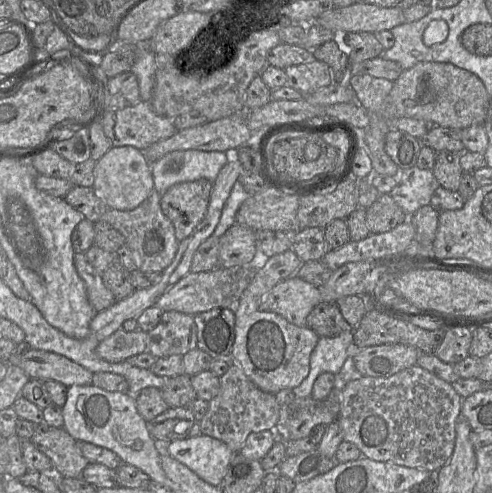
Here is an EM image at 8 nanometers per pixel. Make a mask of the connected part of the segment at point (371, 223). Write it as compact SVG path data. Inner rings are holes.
M389 193L380 194L379 198L365 209L365 212L366 223L371 234L388 232L408 218Z

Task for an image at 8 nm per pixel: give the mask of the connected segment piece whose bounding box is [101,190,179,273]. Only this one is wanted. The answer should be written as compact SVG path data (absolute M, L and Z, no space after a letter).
M153 190L145 201L129 211L108 209L101 220L110 224L125 238L125 245L139 254L139 271L162 273L174 260L179 242L174 226L161 209L161 195Z

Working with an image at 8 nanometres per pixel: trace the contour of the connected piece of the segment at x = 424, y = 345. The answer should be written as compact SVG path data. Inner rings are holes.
M368 308L354 331L353 349L382 344L404 344L415 347L420 353L435 353L444 339L445 332L443 327L426 330L410 320Z

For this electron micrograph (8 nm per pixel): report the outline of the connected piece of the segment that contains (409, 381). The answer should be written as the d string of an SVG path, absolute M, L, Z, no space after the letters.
M414 365L388 377L361 376L349 381L341 393L337 421L342 429L343 439L356 445L363 456L435 473L446 464L453 453L456 422L461 415L461 408L462 397L452 384Z

